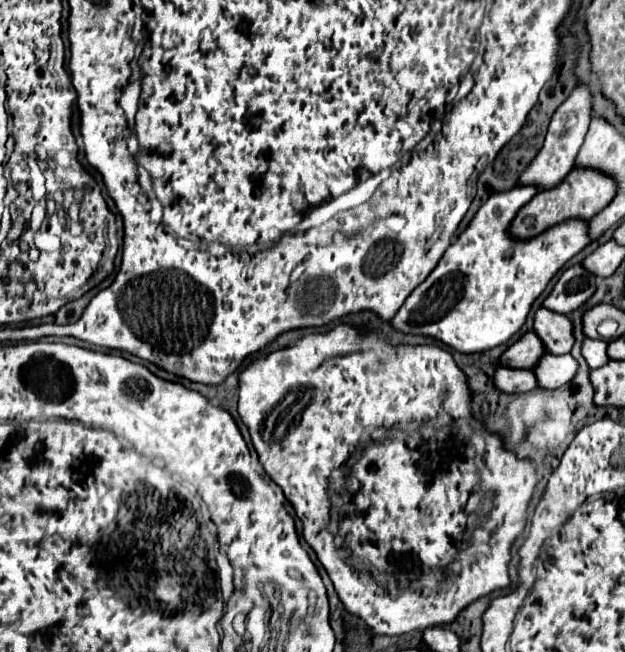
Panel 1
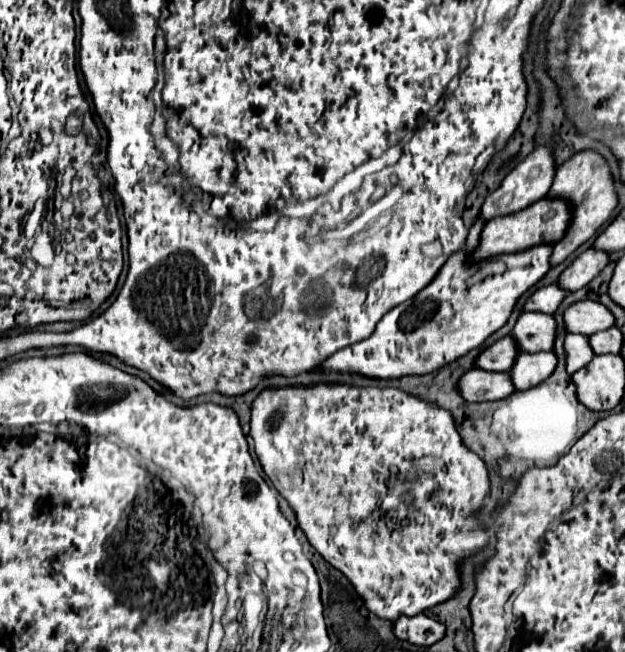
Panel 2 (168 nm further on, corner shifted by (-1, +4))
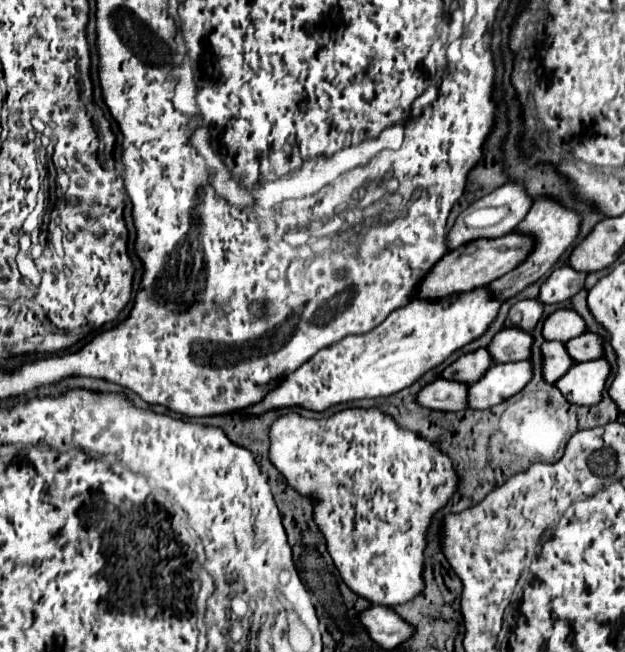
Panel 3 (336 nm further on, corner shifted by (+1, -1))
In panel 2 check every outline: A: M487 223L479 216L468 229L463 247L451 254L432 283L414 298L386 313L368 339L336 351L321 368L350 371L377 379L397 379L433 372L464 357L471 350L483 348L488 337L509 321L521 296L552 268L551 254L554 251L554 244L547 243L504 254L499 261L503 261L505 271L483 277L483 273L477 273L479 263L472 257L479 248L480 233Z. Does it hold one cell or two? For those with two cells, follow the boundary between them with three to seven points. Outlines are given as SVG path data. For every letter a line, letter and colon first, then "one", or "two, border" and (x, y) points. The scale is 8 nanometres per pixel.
A: one

